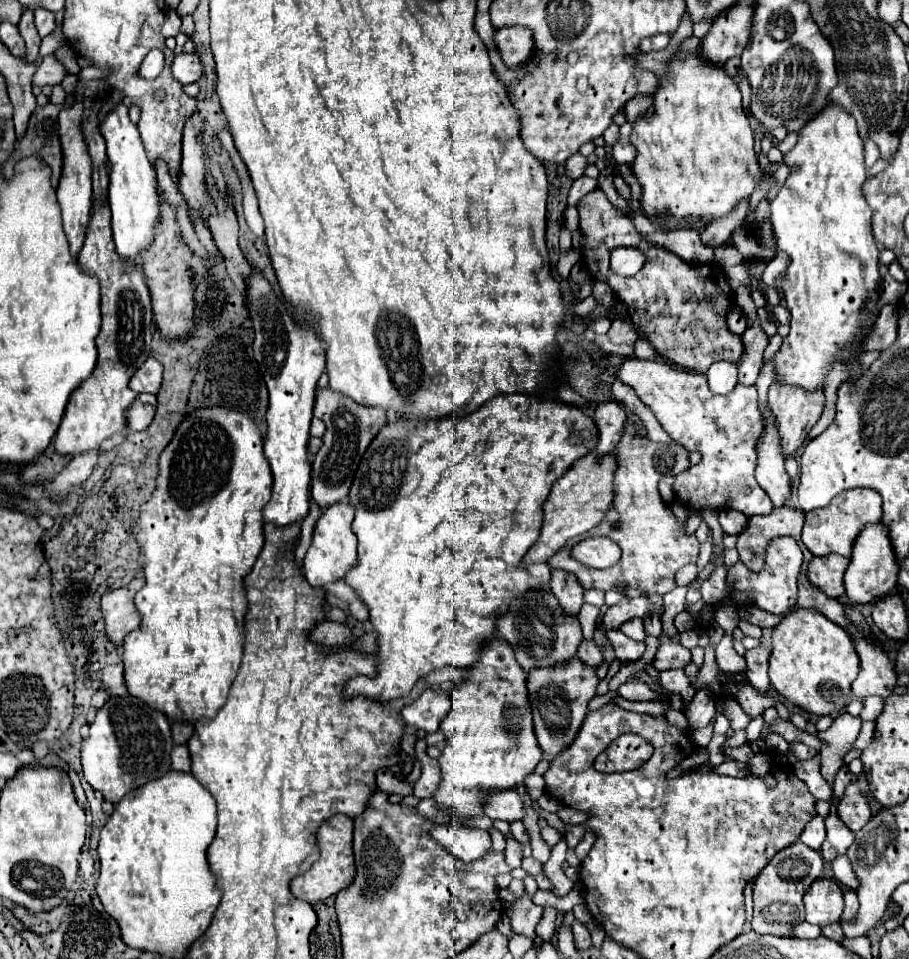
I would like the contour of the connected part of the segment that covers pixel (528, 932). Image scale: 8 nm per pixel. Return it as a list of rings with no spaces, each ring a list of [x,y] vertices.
[[[520,898],[506,912],[510,916],[510,922],[512,922],[512,928],[514,928],[516,934],[526,936],[526,938],[534,938],[536,936],[534,928],[536,928],[536,924],[542,918],[542,912],[544,912],[542,906],[536,906],[532,902],[532,898]]]

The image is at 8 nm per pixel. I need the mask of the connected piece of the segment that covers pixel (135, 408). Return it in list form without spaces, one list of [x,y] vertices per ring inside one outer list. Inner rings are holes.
[[[140,394],[126,414],[128,428],[130,430],[146,430],[154,418],[154,412],[156,412],[156,396]]]

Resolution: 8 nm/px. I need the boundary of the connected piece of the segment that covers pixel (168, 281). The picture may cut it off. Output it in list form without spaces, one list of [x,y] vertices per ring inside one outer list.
[[[162,202],[162,222],[158,226],[158,236],[144,254],[144,274],[148,276],[148,288],[152,296],[152,308],[156,316],[156,324],[166,338],[182,338],[194,326],[194,288],[192,288],[192,272],[190,272],[190,258],[192,252],[186,244],[180,242],[178,226],[174,220],[174,210]]]

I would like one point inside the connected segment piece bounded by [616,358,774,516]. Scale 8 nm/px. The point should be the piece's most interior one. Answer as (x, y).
(724, 429)

